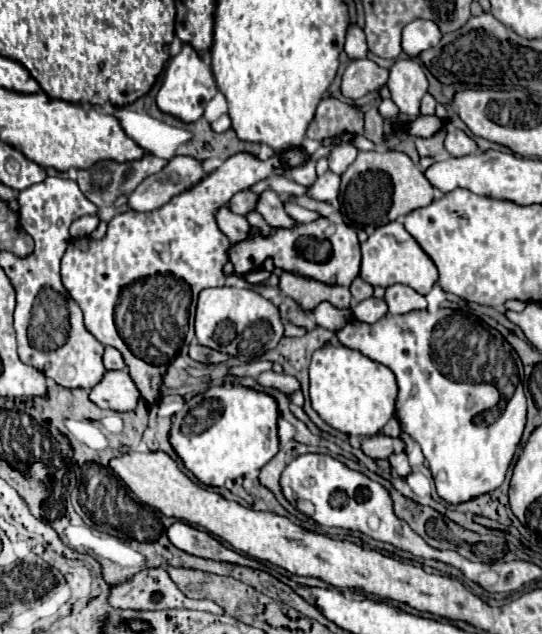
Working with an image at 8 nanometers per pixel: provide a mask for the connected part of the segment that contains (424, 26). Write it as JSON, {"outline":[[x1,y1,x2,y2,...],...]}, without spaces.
{"outline":[[414,20,402,30,402,52,410,58,418,58,430,46,436,46,442,32,430,20]]}

